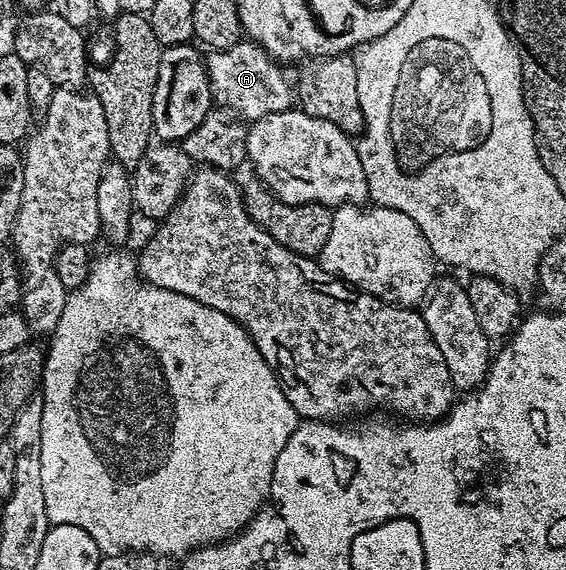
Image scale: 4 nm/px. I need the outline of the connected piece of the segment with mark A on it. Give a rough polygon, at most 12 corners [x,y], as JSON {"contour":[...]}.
{"contour":[[259,43],[205,61],[214,101],[248,121],[288,110],[295,88]]}

